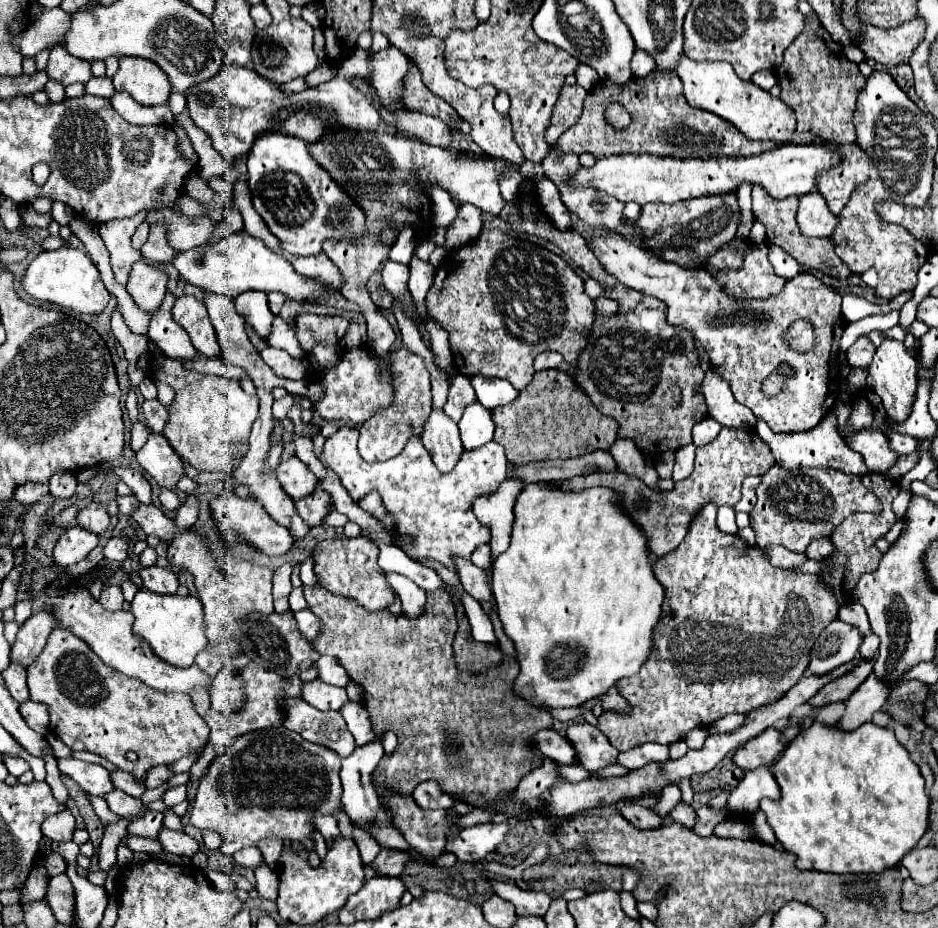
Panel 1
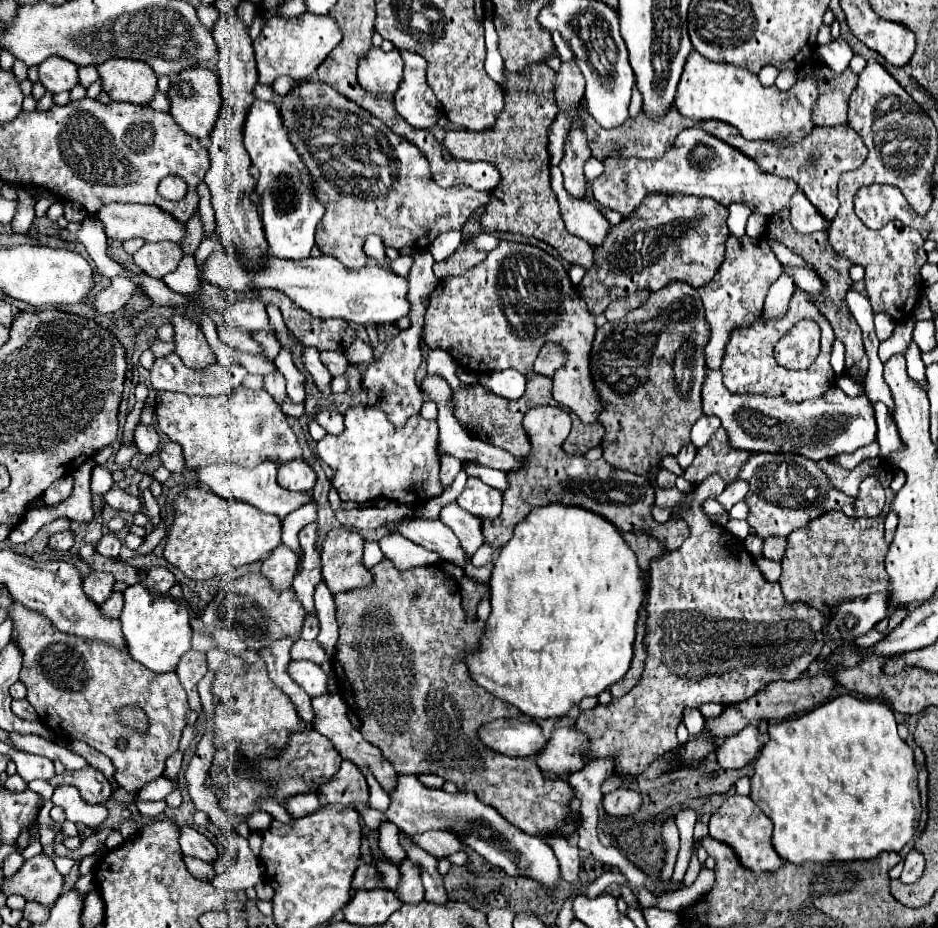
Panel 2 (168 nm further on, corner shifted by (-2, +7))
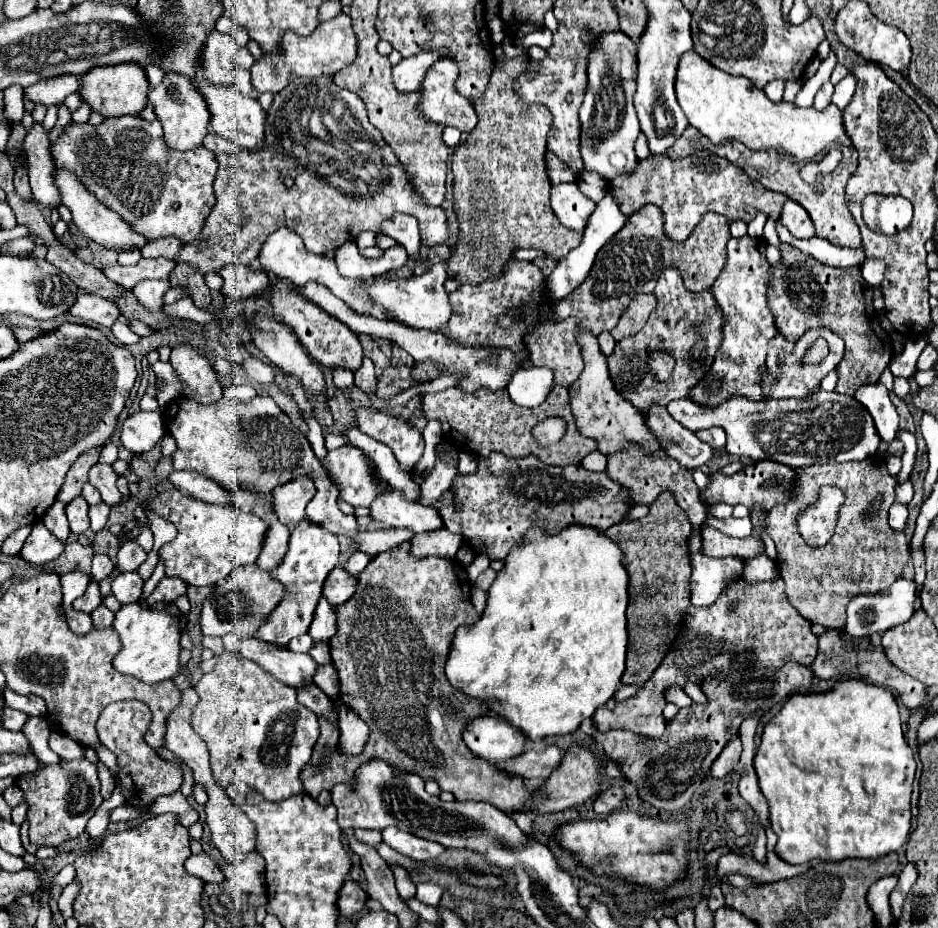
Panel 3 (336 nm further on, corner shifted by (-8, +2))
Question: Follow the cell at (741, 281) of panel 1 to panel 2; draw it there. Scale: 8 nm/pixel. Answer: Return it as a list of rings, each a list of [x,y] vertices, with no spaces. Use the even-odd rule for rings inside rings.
[[[744,234],[740,238],[730,236],[726,240],[726,258],[720,270],[706,286],[698,290],[704,302],[706,322],[710,324],[712,330],[710,342],[706,344],[706,366],[710,370],[718,370],[722,366],[722,354],[726,342],[730,340],[730,334],[742,326],[752,326],[758,320],[768,288],[780,278],[780,274],[782,274],[782,264],[770,250],[766,236],[750,238]]]

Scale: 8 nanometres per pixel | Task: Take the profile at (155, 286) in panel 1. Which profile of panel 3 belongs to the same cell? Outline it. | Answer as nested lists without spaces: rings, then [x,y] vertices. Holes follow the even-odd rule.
[[[82,291],[76,299],[76,303],[72,305],[70,313],[74,317],[80,317],[84,321],[94,321],[98,325],[104,325],[104,327],[112,327],[112,323],[118,319],[120,315],[120,307],[110,301],[110,299],[104,299],[100,295],[94,295],[94,293],[86,293]]]

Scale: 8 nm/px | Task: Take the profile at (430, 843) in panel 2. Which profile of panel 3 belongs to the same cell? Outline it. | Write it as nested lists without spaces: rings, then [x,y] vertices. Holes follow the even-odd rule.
[[[388,827],[382,831],[384,843],[388,843],[392,849],[396,849],[402,855],[408,855],[416,861],[428,861],[428,859],[438,859],[440,855],[446,853],[446,847],[442,847],[440,843],[432,843],[432,841],[424,841],[416,835],[408,835],[396,827]]]

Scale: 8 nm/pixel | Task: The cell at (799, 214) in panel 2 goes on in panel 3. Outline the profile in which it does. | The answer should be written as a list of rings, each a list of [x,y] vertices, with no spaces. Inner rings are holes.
[[[788,199],[788,201],[784,203],[784,211],[782,211],[782,215],[780,215],[780,221],[782,221],[782,223],[788,227],[788,231],[790,231],[794,237],[798,237],[798,239],[810,239],[810,237],[816,235],[814,223],[812,223],[808,211],[806,211],[802,205],[798,205],[796,201],[792,201],[792,199]]]

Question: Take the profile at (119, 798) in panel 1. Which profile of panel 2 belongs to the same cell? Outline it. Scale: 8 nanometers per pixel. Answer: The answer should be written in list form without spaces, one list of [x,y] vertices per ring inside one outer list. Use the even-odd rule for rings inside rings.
[[[92,766],[82,770],[66,770],[64,774],[56,774],[48,782],[52,788],[58,788],[58,786],[78,788],[80,798],[88,804],[94,804],[94,802],[104,804],[112,792],[108,778],[100,770],[94,770]]]

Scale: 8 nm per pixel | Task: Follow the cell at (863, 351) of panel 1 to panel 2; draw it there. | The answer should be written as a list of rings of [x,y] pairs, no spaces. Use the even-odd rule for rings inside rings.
[[[782,210],[778,214],[774,214],[770,220],[768,220],[768,234],[774,236],[776,240],[780,240],[782,244],[786,244],[794,254],[798,254],[800,258],[804,258],[814,270],[816,274],[820,276],[822,284],[824,284],[824,290],[820,294],[810,294],[810,298],[814,298],[814,306],[818,306],[818,310],[828,318],[828,322],[832,324],[834,328],[834,334],[836,338],[844,344],[846,348],[846,370],[844,374],[852,376],[852,378],[858,378],[858,376],[864,376],[866,370],[868,370],[868,354],[864,350],[864,342],[862,342],[862,330],[860,326],[856,324],[854,316],[850,314],[848,306],[846,306],[846,292],[852,288],[852,278],[850,278],[850,266],[852,262],[848,258],[842,258],[834,252],[834,248],[830,246],[828,242],[828,232],[822,230],[822,232],[812,232],[812,234],[800,234],[792,228],[790,220],[788,220],[788,210]]]

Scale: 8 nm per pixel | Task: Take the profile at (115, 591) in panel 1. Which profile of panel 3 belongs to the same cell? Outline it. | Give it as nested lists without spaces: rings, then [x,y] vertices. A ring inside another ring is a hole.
[[[92,581],[86,589],[86,593],[82,597],[78,597],[72,607],[76,611],[84,611],[84,613],[92,613],[98,605],[102,603],[102,593],[100,593],[100,585],[96,581]]]

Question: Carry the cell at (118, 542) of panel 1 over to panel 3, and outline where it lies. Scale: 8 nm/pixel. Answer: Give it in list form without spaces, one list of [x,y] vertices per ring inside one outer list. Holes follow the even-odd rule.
[[[106,553],[94,555],[92,561],[92,581],[102,581],[114,571],[114,561]]]

